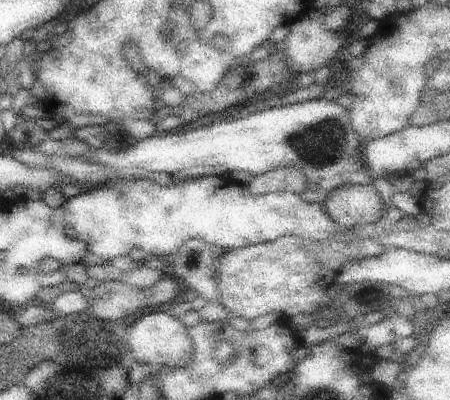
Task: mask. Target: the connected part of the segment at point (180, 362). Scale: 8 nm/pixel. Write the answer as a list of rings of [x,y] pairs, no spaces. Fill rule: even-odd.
[[[152,312],[138,318],[126,329],[131,348],[131,361],[140,364],[160,364],[161,366],[186,368],[194,356],[194,342],[190,338],[189,327],[180,318],[166,312]]]

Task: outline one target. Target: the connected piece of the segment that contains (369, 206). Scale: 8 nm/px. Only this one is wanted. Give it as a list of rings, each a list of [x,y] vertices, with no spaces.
[[[370,183],[362,186],[344,184],[328,193],[323,203],[328,216],[336,224],[352,228],[378,222],[386,212],[386,201],[388,198]]]

